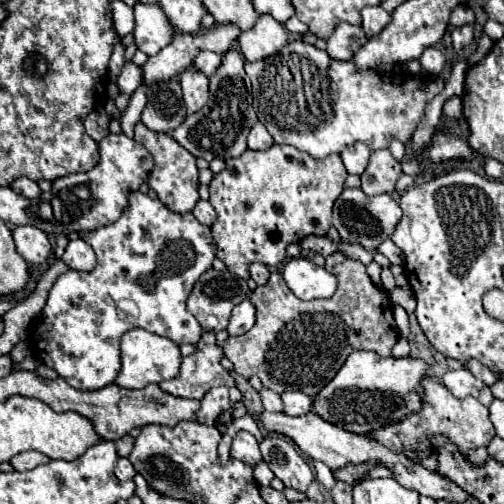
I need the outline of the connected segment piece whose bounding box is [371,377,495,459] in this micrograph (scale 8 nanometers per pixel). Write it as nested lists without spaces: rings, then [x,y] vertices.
[[[429,377],[423,379],[423,409],[415,415],[409,415],[405,421],[395,423],[395,425],[387,425],[381,427],[377,431],[371,433],[371,437],[379,443],[383,443],[385,447],[393,449],[393,451],[415,451],[417,457],[429,457],[431,455],[431,447],[429,447],[429,437],[441,433],[445,437],[449,437],[463,455],[475,451],[477,447],[487,445],[493,437],[495,437],[495,427],[489,419],[489,409],[485,405],[481,405],[475,397],[465,397],[465,399],[457,399],[451,391],[447,391],[447,387],[433,383]]]

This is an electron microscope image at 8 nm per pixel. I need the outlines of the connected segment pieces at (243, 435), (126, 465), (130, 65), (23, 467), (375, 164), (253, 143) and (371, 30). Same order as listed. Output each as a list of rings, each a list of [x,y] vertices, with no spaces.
[[[237,431],[231,443],[231,457],[251,467],[257,467],[257,463],[261,463],[261,451],[259,451],[257,439],[247,431]]]
[[[121,457],[121,459],[117,461],[117,465],[115,465],[115,475],[117,475],[117,479],[121,479],[121,481],[133,479],[133,477],[135,477],[135,469],[133,469],[131,461],[125,459],[125,457]]]
[[[132,61],[125,62],[121,73],[117,77],[117,84],[121,93],[131,95],[142,81],[142,69]]]
[[[23,451],[19,453],[17,457],[11,459],[11,465],[17,469],[17,471],[27,471],[27,469],[35,469],[43,463],[49,463],[51,459],[39,451]]]
[[[379,149],[371,155],[371,161],[361,175],[361,189],[369,197],[379,193],[393,193],[401,173],[401,163],[391,155],[391,151]]]
[[[255,123],[255,125],[251,127],[249,137],[247,137],[247,147],[249,147],[249,149],[259,149],[259,151],[263,151],[263,149],[269,149],[271,145],[273,145],[273,137],[269,135],[269,131],[267,131],[261,123]]]
[[[381,5],[365,7],[361,11],[361,15],[363,15],[363,29],[365,29],[367,37],[375,37],[391,21],[391,15],[387,11],[383,11]]]

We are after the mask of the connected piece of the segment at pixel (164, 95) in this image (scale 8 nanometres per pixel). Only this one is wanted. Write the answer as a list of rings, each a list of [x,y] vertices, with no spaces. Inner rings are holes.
[[[177,79],[155,83],[147,93],[147,105],[141,121],[159,133],[169,133],[185,119],[185,103],[181,97],[181,85]]]

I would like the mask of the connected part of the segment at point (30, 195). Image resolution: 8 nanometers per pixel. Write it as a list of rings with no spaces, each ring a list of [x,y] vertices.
[[[17,177],[13,183],[11,183],[11,189],[27,199],[37,199],[41,195],[41,189],[35,181],[27,179],[27,177]]]

